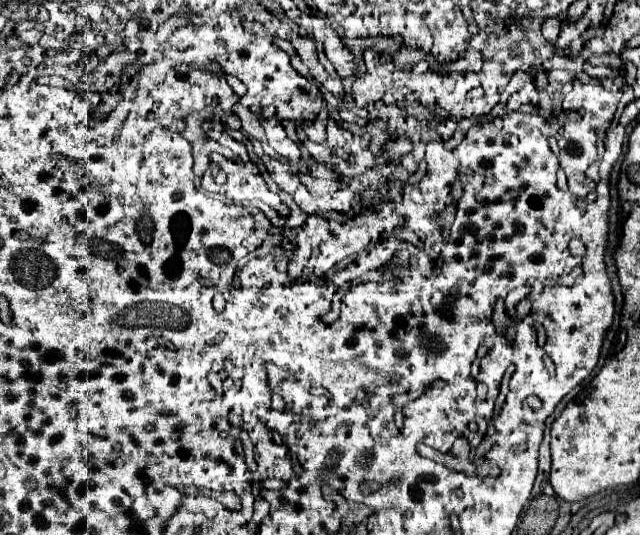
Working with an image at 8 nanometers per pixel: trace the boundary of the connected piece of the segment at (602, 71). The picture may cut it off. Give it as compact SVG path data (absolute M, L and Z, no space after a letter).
M589 62L584 64L584 71L599 81L613 75L613 70L610 67L605 65L593 66Z

